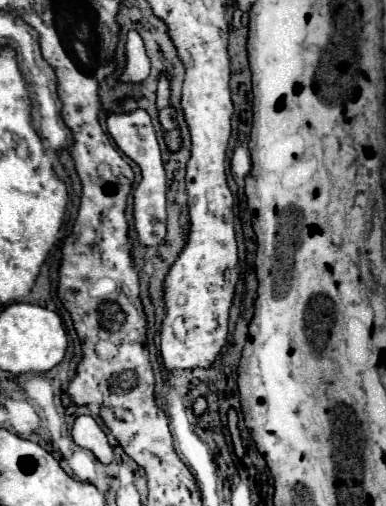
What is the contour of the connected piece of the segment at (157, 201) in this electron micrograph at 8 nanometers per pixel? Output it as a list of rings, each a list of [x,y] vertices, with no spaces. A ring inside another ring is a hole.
[[[136,109],[134,113],[120,113],[108,117],[108,133],[114,143],[142,169],[142,181],[134,191],[134,219],[136,233],[142,245],[152,247],[158,245],[166,235],[166,173],[160,157],[160,147],[156,139],[156,131],[152,127],[150,115],[144,109]]]

